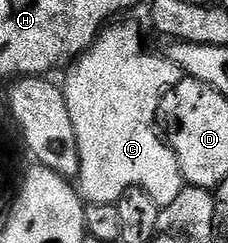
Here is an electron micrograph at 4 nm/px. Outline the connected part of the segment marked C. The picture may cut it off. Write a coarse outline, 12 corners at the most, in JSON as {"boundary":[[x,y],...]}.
{"boundary":[[129,21],[64,70],[81,200],[187,184],[159,132],[183,74]]}

